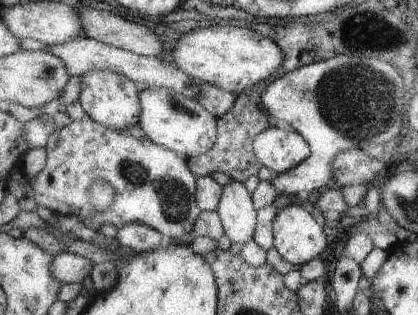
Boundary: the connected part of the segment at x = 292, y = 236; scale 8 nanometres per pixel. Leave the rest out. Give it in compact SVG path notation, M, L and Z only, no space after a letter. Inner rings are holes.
M291 204L278 210L272 221L273 246L284 261L302 265L312 257L319 257L326 247L326 235L312 215L298 204Z

